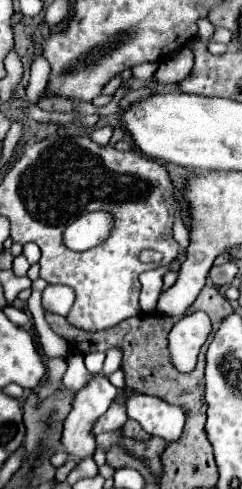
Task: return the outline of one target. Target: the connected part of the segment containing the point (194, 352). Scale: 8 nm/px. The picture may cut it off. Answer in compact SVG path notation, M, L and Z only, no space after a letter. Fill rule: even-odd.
M192 312L178 320L168 336L172 362L180 372L190 372L196 366L198 352L210 334L210 318L206 312Z

